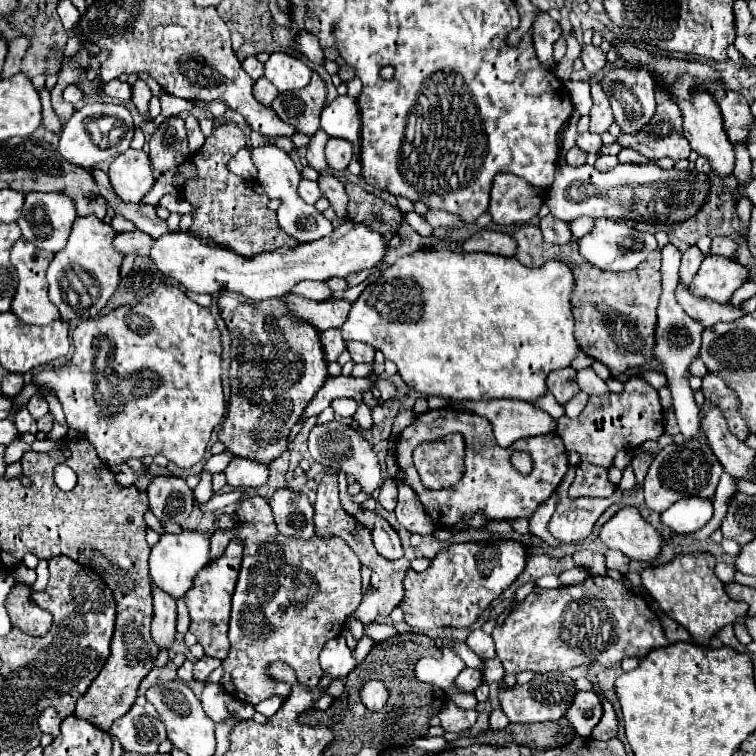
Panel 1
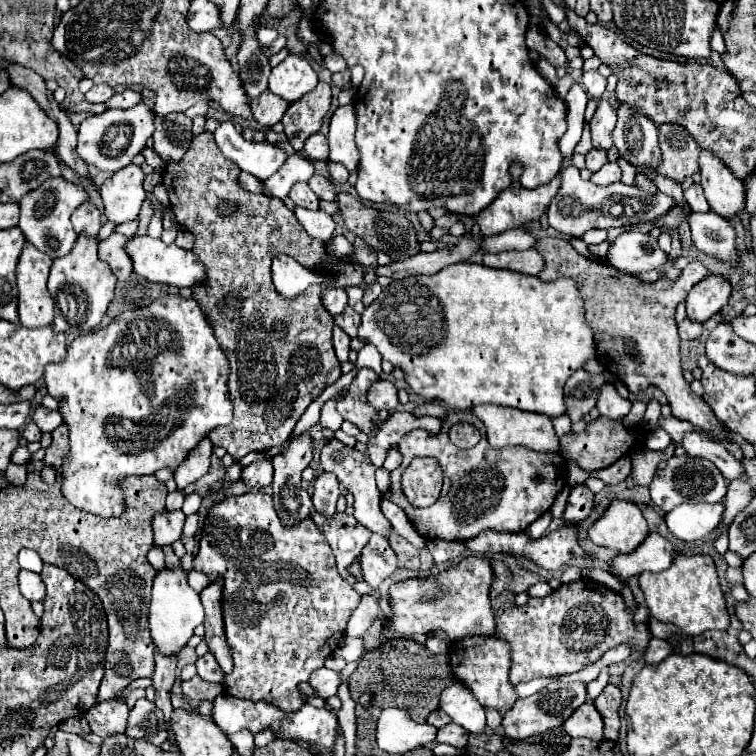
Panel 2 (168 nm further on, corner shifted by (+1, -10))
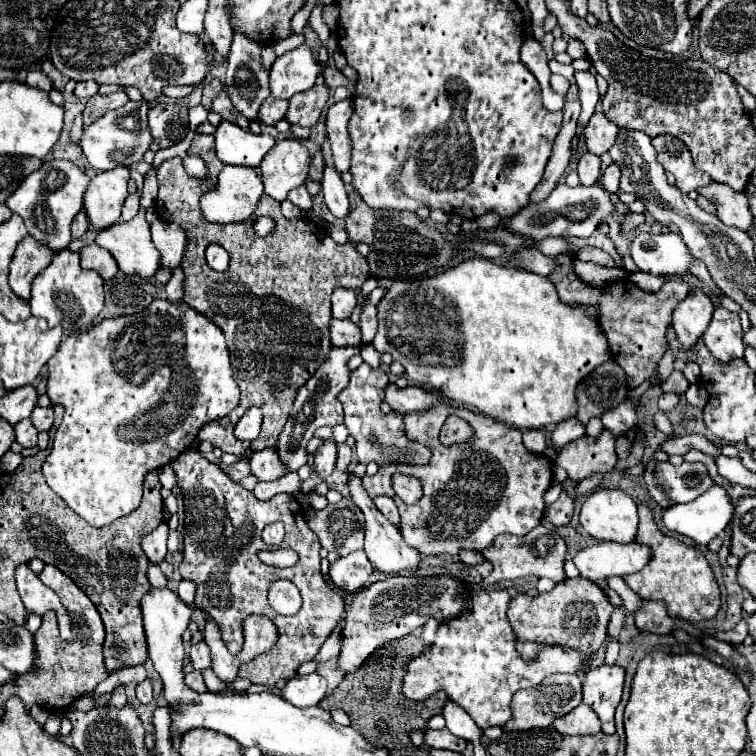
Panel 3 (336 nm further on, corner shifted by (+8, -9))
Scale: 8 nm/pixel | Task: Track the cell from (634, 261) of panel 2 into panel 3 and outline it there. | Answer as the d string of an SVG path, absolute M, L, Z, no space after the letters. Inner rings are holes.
M640 233L630 245L630 255L640 271L662 275L664 279L686 275L694 261L678 233Z

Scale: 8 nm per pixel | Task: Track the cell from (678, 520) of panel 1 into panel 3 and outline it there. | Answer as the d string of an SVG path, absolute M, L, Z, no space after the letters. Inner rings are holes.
M714 485L690 503L664 509L662 521L670 531L694 539L698 545L708 545L718 537L734 515L734 505L722 485Z

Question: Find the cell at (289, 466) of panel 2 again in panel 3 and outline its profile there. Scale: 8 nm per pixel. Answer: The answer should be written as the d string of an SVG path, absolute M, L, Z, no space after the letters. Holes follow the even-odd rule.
M332 347L326 361L320 365L320 369L316 369L316 373L298 391L292 415L288 417L288 423L284 425L284 431L280 433L280 439L278 439L278 445L276 445L282 461L288 465L290 471L296 471L298 467L302 467L308 461L306 443L312 439L314 431L320 425L338 425L338 423L342 423L344 411L342 411L342 405L336 397L348 385L348 377L350 377L348 359L356 353L360 353L360 347Z

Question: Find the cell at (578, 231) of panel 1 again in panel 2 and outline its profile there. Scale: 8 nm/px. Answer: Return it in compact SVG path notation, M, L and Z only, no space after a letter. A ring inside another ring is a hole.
M593 228L593 230L587 230L587 234L583 234L585 244L599 244L599 242L605 242L605 240L607 240L607 230Z

